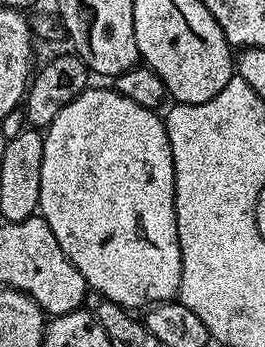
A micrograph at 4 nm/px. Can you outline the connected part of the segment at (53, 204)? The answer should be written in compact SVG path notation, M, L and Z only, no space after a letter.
M87 88L83 94L76 96L76 100L72 100L72 104L62 109L60 116L56 116L56 120L52 120L50 126L45 127L42 140L44 160L40 164L40 200L38 201L40 217L46 221L48 228L52 228L52 236L60 240L60 248L64 248L68 260L76 264L80 276L84 276L87 287L101 294L105 301L125 306L131 312L138 312L138 309L141 311L143 308L157 306L160 302L177 299L182 275L182 257L180 256L180 240L176 228L176 204L174 203L174 161L166 131L167 123L161 122L158 116L155 111L140 108L140 104L128 100L128 96L120 96L113 88L107 88L107 90Z

